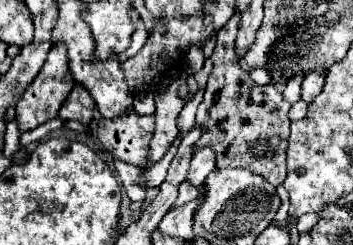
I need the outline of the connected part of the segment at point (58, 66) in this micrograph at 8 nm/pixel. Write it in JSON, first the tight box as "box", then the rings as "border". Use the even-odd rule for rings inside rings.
{"box":[17,42,75,132],"border":[[[57,42],[57,44],[51,46],[51,52],[49,52],[41,72],[23,90],[23,94],[21,94],[19,102],[17,102],[17,124],[19,124],[19,130],[27,132],[27,130],[33,130],[33,128],[45,124],[51,118],[57,118],[57,112],[59,112],[65,96],[71,92],[73,86],[75,86],[75,80],[73,80],[73,76],[69,72],[69,66],[67,66],[67,46]]]}

